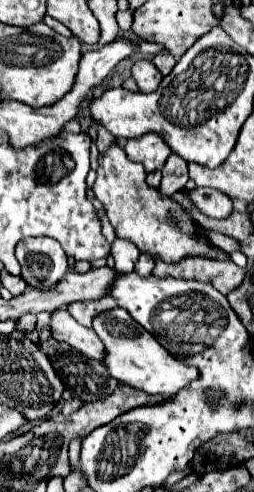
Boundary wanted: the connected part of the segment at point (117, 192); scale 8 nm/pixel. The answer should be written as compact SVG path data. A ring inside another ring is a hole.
M114 142L106 152L100 154L98 160L98 178L94 182L94 194L104 204L110 224L118 238L136 244L136 248L152 258L162 258L164 262L178 262L184 256L212 256L218 260L228 260L228 254L210 246L204 238L196 236L196 222L184 214L180 204L172 198L162 198L158 190L146 184L146 170L142 164L134 164L124 154L124 148Z

